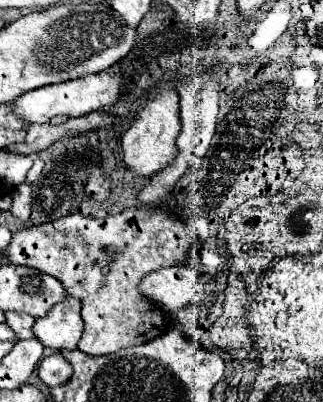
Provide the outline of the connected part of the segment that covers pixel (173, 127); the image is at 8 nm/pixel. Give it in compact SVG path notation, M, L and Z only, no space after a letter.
M164 91L160 97L152 99L140 113L140 119L132 123L132 127L122 137L124 163L128 169L144 179L150 179L158 171L162 171L176 157L176 137L180 133L180 105L176 91Z

